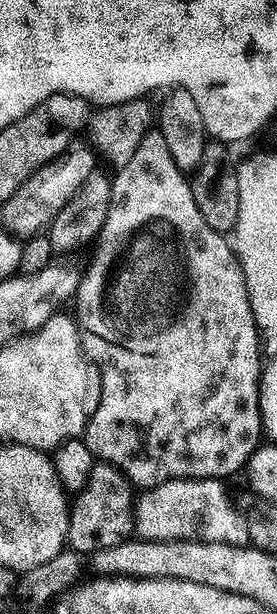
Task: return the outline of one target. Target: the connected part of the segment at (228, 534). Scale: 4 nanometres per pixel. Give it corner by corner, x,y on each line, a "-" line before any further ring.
185,477
181,481
168,481
167,483
159,483
154,489
144,490
136,498
133,507
133,528
136,536
142,541
214,541
215,543
227,545
244,545
250,544
249,536
247,535
247,523
243,519
243,515
238,510
234,498
229,498
229,493
225,490
226,482
215,477

